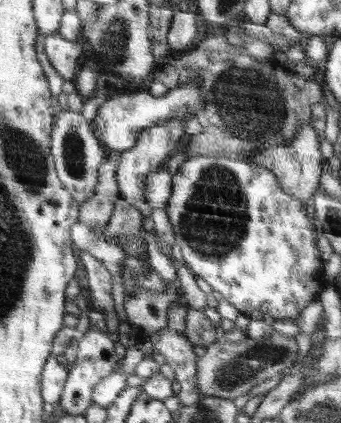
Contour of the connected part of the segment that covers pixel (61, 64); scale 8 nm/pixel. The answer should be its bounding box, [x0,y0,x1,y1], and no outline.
[44,32,85,82]

